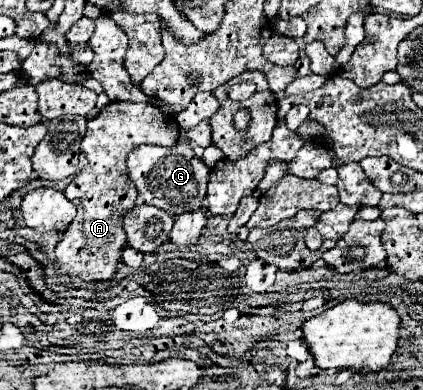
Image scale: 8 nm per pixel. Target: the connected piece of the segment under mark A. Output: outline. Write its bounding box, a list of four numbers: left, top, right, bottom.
[55,102,177,280]

